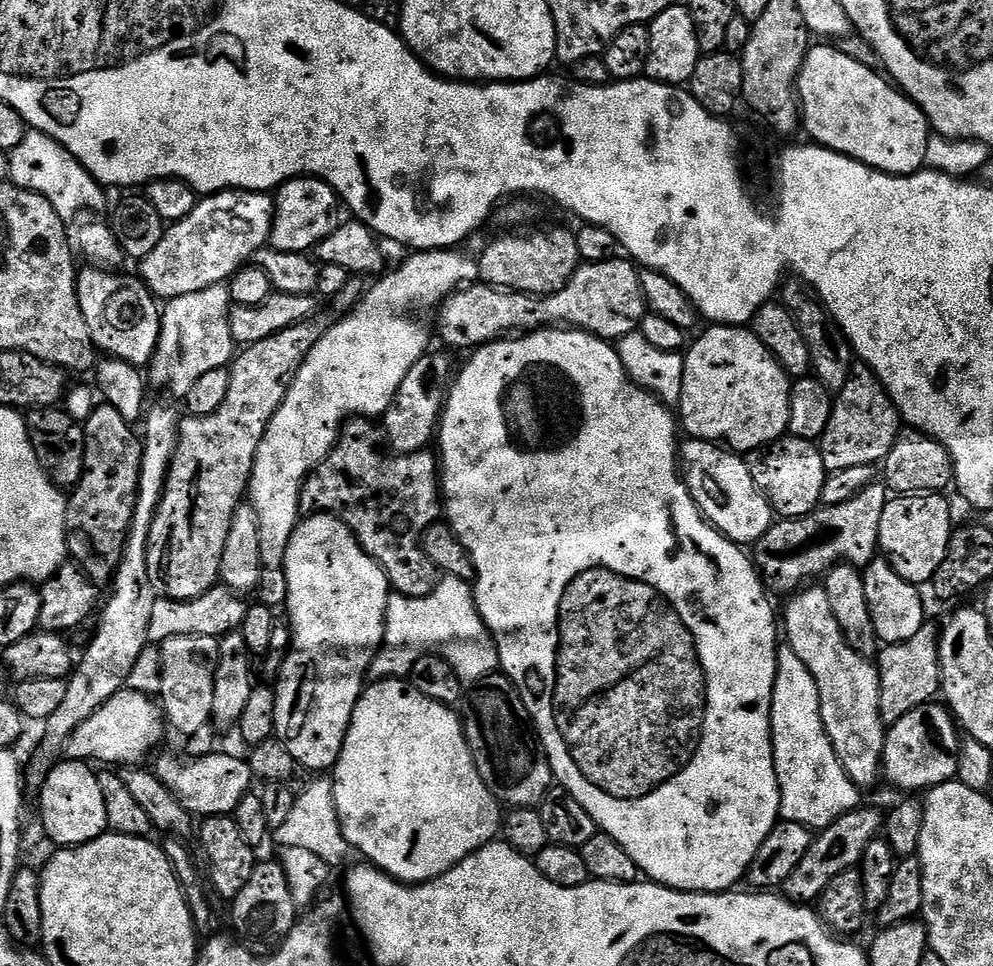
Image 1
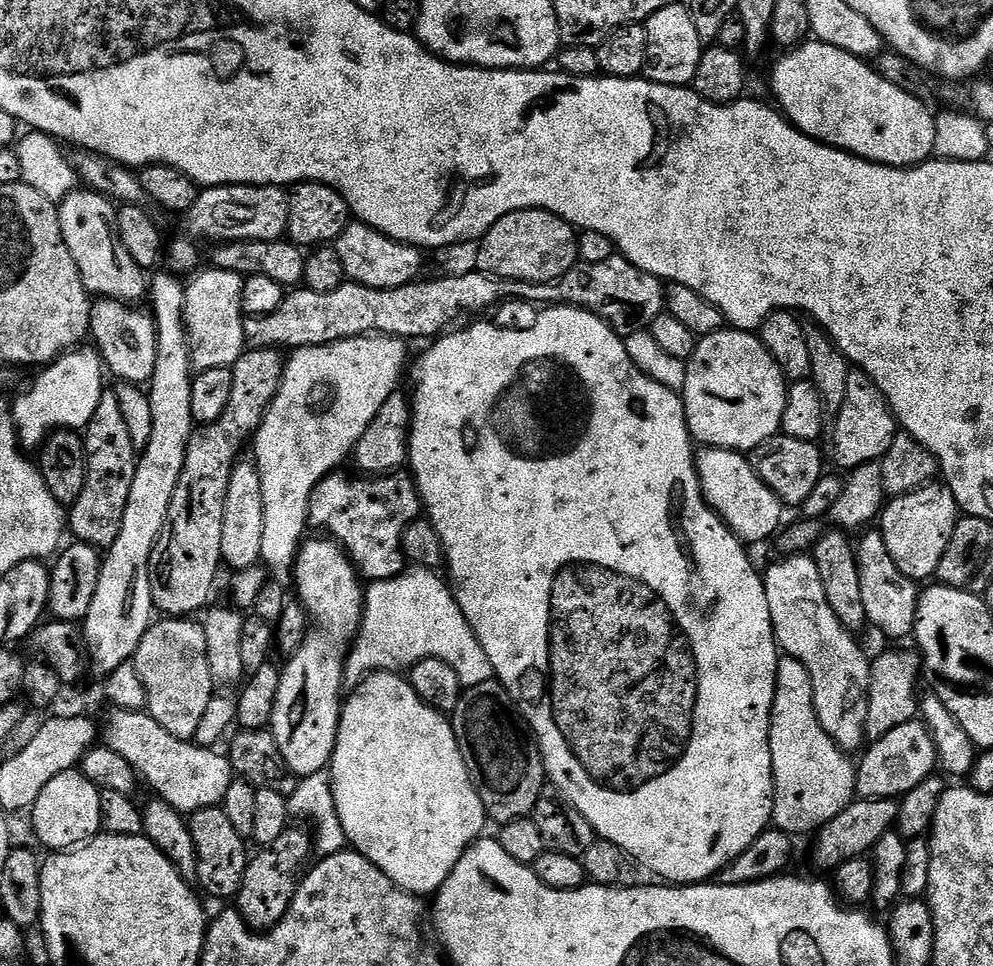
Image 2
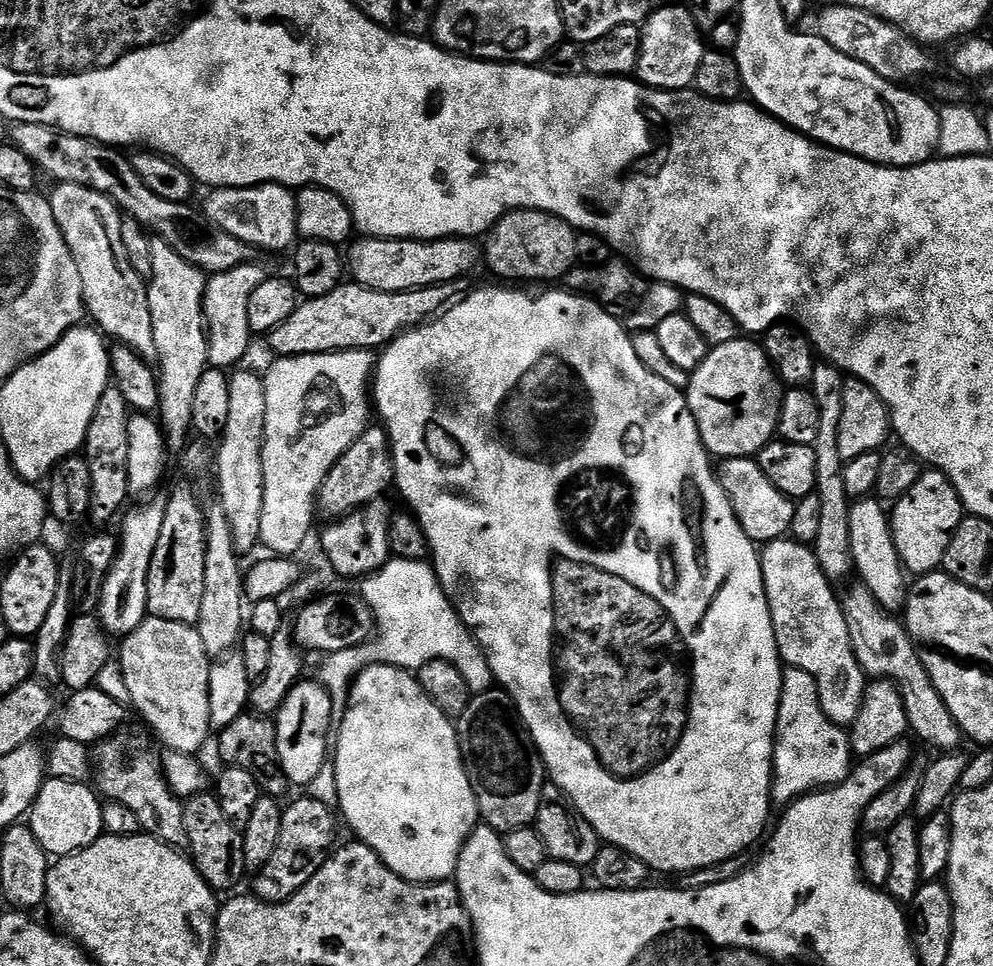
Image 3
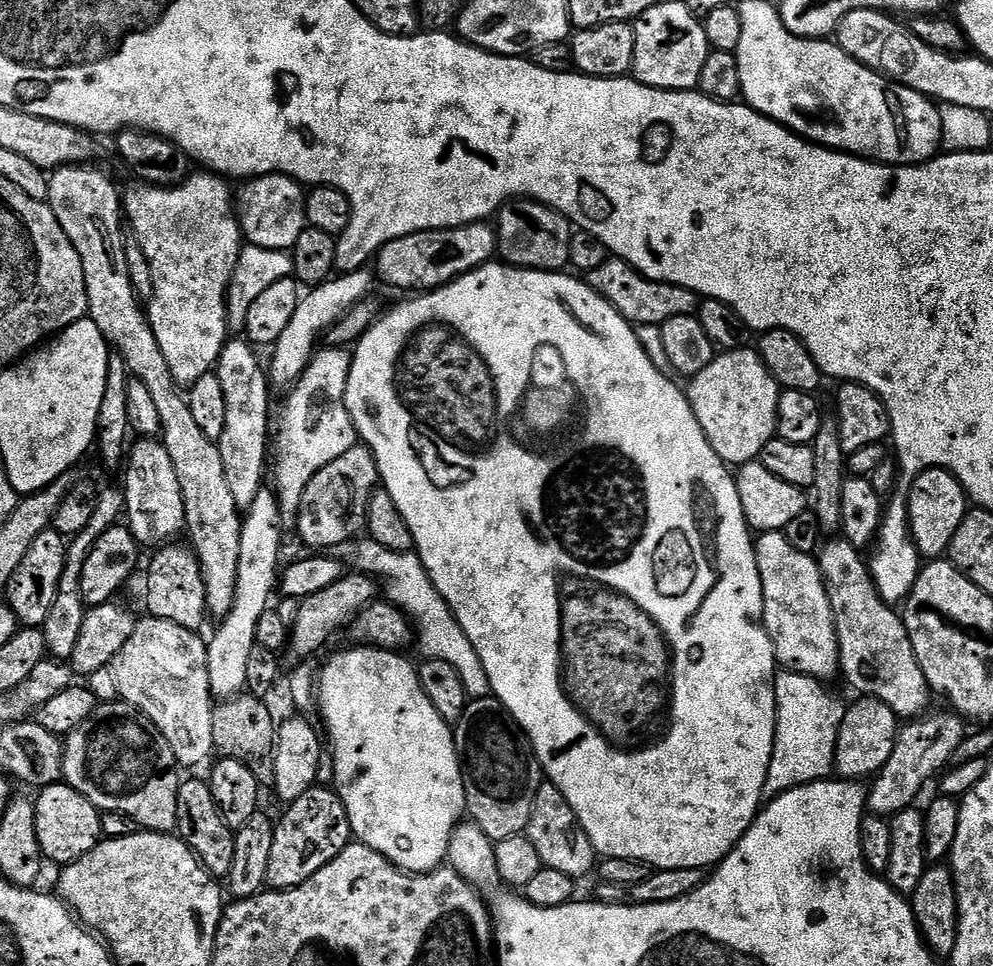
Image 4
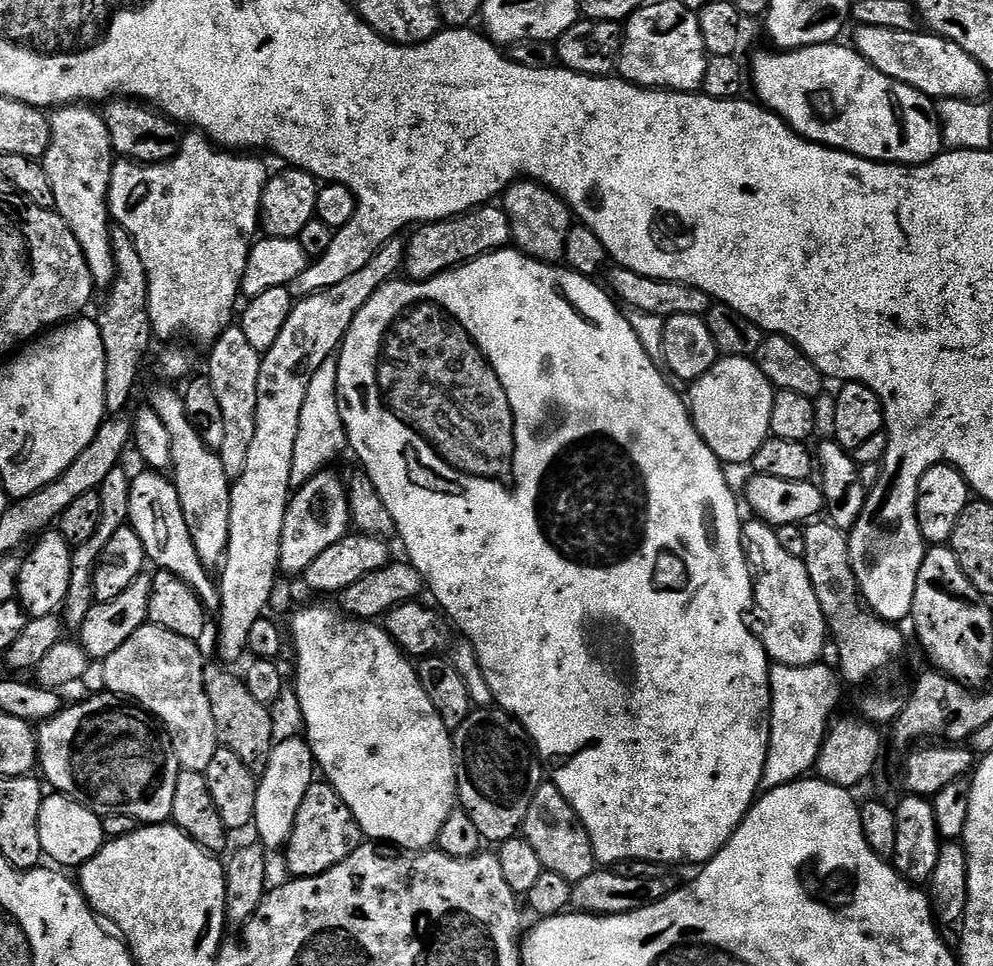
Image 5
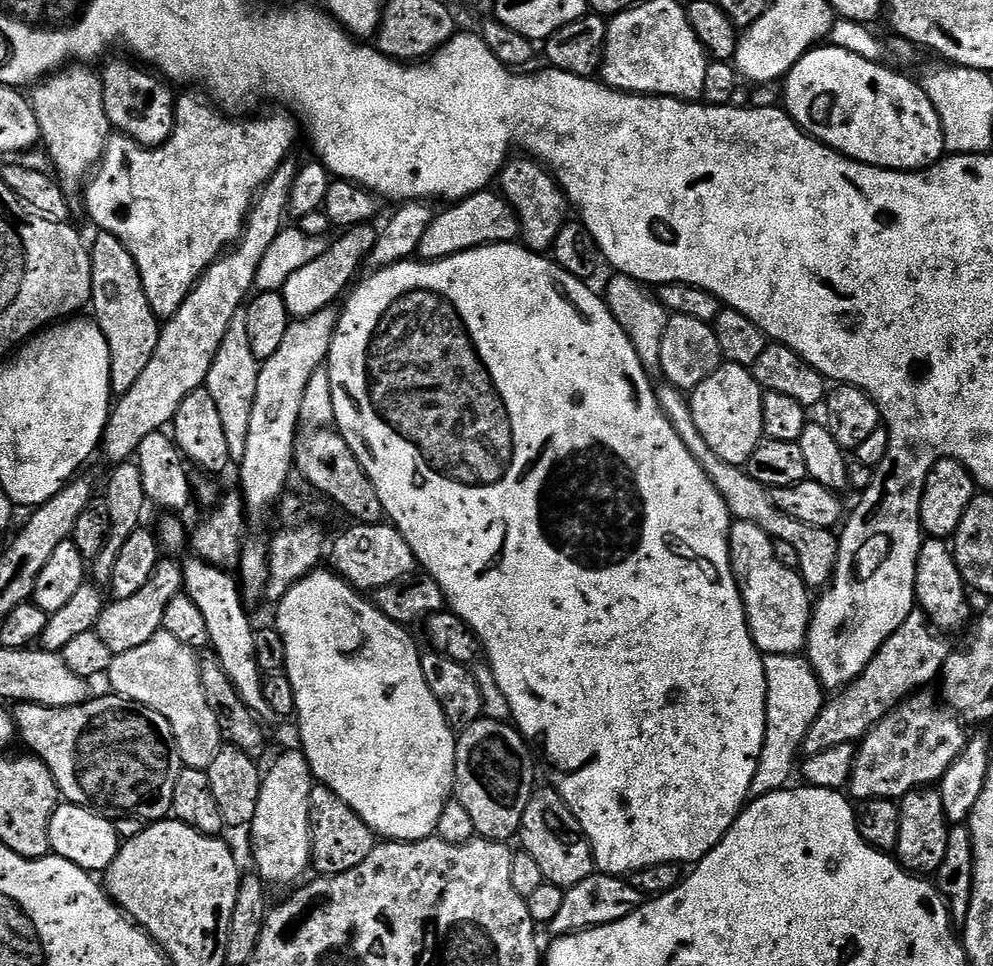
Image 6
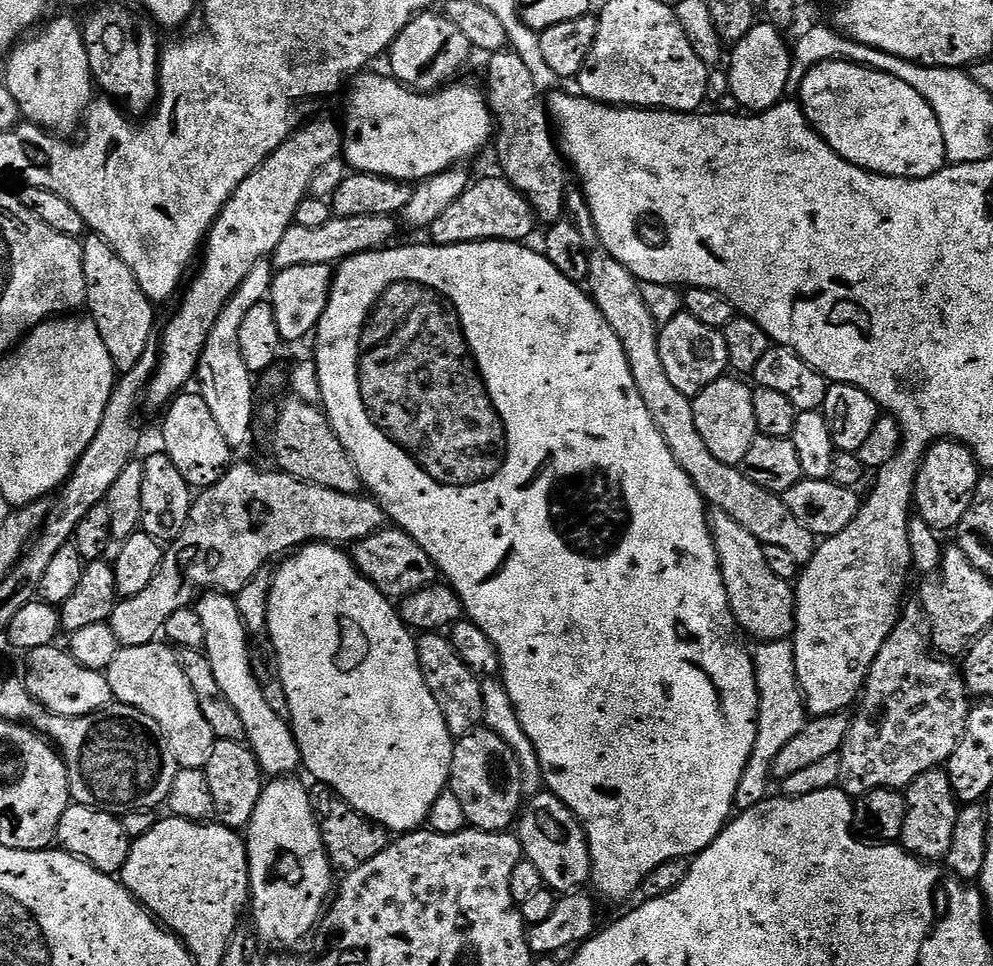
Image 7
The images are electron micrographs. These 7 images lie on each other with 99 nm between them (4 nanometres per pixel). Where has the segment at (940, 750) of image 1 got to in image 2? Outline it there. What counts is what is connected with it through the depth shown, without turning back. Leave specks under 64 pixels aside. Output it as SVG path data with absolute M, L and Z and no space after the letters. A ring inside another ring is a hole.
M919 718L902 726L894 726L894 730L886 734L886 738L871 741L860 758L860 764L858 760L856 768L856 790L864 798L905 796L910 790L914 790L914 786L918 786L918 782L927 780L938 768L934 738L924 721Z

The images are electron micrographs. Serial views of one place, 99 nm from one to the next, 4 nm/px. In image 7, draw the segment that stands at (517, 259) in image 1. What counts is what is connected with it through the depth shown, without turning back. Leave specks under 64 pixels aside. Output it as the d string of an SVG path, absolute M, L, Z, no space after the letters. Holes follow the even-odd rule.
M493 52L487 60L486 95L488 108L494 117L494 148L496 144L499 171L528 199L528 205L541 225L556 224L566 212L570 168L554 139L554 128L545 101L538 86L534 86L530 70L516 52Z

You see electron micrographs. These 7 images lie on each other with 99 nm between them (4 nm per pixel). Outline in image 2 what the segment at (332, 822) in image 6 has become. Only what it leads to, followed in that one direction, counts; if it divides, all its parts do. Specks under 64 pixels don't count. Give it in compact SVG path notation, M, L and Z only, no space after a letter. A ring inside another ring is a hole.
M289 826L282 838L278 838L278 842L263 845L259 851L257 856L255 853L249 859L242 886L234 897L234 904L249 928L257 934L263 934L283 918L292 904L302 869L309 863L308 855L312 856L314 852L314 836L309 829L307 832L304 828Z

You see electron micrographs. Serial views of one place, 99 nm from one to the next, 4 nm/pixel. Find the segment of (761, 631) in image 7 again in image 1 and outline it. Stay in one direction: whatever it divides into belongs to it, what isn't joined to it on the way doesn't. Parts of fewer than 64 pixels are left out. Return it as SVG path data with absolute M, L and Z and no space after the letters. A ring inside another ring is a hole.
M808 586L803 590L795 593L791 597L792 600L785 606L784 612L782 608L782 632L788 635L786 640L787 647L794 650L794 654L798 654L798 658L802 658L802 662L806 662L806 666L810 670L810 674L814 674L814 682L818 686L818 702L822 710L822 722L826 726L826 734L830 738L830 742L834 746L834 754L838 754L838 762L842 762L842 766L846 770L846 774L856 784L857 788L867 790L872 783L877 779L878 781L882 776L882 765L884 762L884 734L886 726L882 722L882 714L880 713L880 706L878 698L880 697L880 670L879 667L869 657L858 654L846 642L846 638L842 634L842 630L838 630L838 621L834 618L834 613L830 611L830 598L826 598L826 590L822 586Z

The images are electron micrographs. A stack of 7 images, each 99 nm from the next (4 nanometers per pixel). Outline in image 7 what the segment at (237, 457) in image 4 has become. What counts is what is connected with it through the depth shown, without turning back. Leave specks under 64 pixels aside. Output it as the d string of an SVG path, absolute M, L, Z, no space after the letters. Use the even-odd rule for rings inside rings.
M271 259L260 260L258 266L254 266L254 270L250 270L248 277L242 281L242 286L238 286L238 290L234 290L230 302L226 302L222 314L218 314L218 322L214 322L214 330L210 330L210 338L206 338L206 346L202 350L198 369L198 380L201 380L201 384L198 385L198 391L206 402L206 406L210 406L210 414L214 414L214 422L218 422L218 427L221 428L226 442L234 450L240 450L240 447L251 438L252 419L256 416L256 388L252 385L254 373L246 366L246 362L242 362L242 350L238 350L238 330L242 327L244 315L253 306L258 306L258 302L269 299L273 275Z

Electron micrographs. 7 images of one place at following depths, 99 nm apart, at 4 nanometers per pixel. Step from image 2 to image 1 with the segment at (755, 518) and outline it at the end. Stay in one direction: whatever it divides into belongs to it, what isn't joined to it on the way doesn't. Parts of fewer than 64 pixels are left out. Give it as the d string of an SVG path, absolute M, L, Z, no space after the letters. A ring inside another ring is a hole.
M688 438L685 441L678 448L680 471L688 493L694 498L705 520L727 540L733 540L741 546L755 545L766 534L766 530L772 528L774 513L758 486L754 486L747 459L711 440Z

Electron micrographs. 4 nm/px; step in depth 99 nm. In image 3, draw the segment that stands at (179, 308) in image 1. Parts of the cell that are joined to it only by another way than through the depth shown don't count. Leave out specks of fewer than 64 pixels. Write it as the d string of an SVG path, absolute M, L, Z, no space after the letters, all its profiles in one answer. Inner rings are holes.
M259 263L243 264L229 272L217 272L207 277L204 285L204 318L208 334L208 363L213 368L232 370L248 352L248 339L253 339L254 333L250 330L250 318L246 318L246 309L250 303L250 294L266 279L266 272L259 268Z

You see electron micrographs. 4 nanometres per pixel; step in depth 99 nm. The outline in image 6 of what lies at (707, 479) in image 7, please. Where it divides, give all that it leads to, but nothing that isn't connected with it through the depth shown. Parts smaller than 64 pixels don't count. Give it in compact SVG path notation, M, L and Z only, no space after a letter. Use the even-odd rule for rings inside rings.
M664 382L656 388L656 397L666 418L672 423L674 430L678 430L678 438L682 438L682 442L686 442L686 450L690 450L690 454L694 454L694 458L700 461L710 482L714 482L718 494L722 494L733 517L736 520L754 522L754 526L766 530L766 534L772 537L773 541L790 542L798 554L800 563L798 571L805 586L810 590L827 588L832 579L832 569L836 566L836 551L840 545L837 533L830 528L810 526L806 522L798 522L794 518L790 518L790 514L778 510L778 506L772 501L769 489L754 482L754 478L750 478L743 467L719 460L710 450L710 446L706 446L706 438L702 438L702 434L698 434L698 430L694 426L694 414L689 397L681 389L674 388L671 384Z

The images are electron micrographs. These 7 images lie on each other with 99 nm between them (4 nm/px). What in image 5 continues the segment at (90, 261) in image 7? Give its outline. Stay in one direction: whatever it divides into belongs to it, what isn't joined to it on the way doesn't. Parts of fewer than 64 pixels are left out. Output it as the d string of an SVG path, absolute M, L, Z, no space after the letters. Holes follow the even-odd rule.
M125 228L112 229L112 249L116 259L116 279L107 293L108 301L98 315L102 346L106 350L106 394L104 407L109 413L120 414L132 400L136 392L136 383L140 380L140 367L144 364L144 355L154 341L152 323L148 313L148 279L146 266L138 255L138 250Z

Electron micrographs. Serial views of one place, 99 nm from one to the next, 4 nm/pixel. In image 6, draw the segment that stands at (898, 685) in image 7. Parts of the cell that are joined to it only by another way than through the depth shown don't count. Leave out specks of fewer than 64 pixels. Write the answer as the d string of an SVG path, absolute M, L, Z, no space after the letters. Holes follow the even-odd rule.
M935 691L913 692L859 741L847 795L856 802L870 798L899 801L910 790L935 785L968 745L969 733L964 733L959 723L963 724L941 703Z

